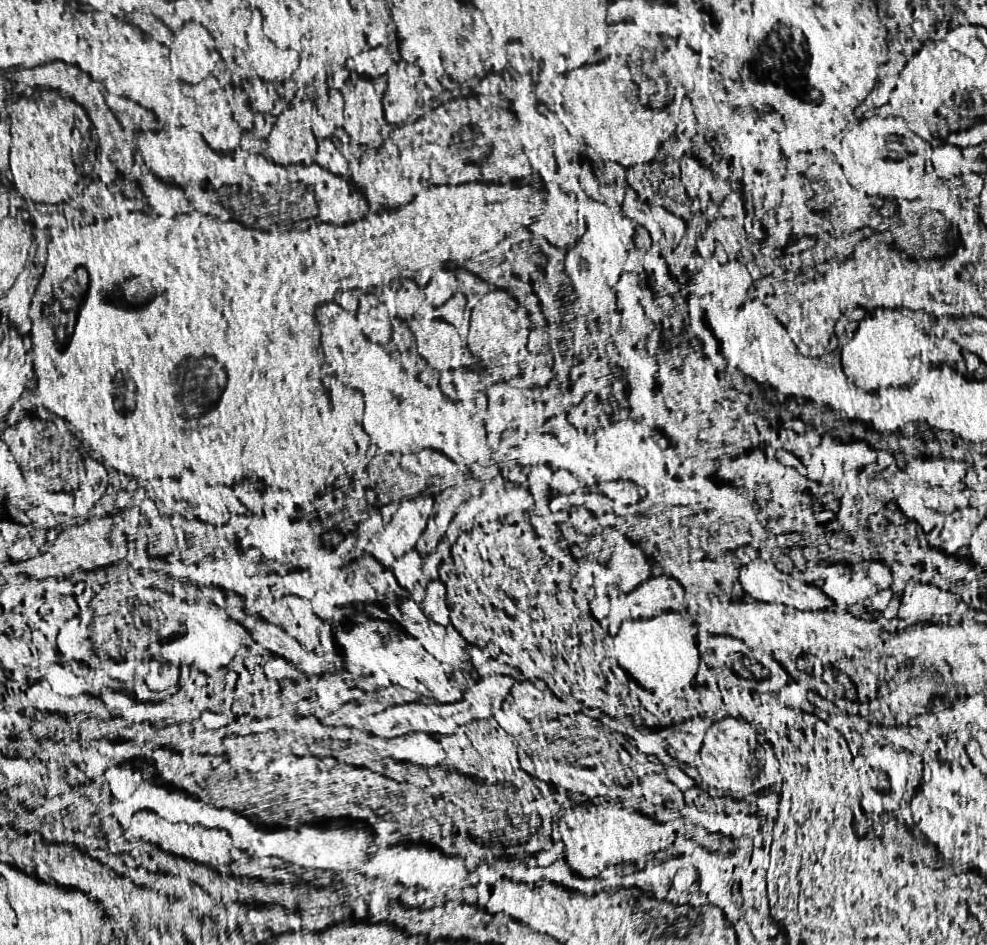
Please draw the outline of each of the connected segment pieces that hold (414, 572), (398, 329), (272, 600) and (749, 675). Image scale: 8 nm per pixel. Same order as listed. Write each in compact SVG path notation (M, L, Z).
M414 548L406 552L404 556L400 556L394 566L394 576L398 584L404 588L410 588L412 584L416 584L420 574L424 572L424 564L426 564L426 558L422 556L420 548Z
M394 318L392 322L392 342L396 344L398 350L410 350L414 346L414 336L412 336L412 330L406 322Z
M274 586L268 594L260 596L256 604L266 620L280 624L304 648L314 648L318 640L318 620L308 600L288 594L282 586Z
M698 636L696 648L700 652L700 666L696 672L698 686L720 686L726 690L738 690L742 694L774 696L782 684L786 684L784 674L772 674L754 658L748 656L748 648L730 636Z

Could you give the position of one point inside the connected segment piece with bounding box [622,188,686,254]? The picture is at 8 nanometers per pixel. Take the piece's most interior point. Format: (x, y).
(665, 229)

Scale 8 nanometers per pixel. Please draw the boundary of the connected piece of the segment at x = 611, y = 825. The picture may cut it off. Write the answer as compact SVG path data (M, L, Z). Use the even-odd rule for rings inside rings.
M574 806L562 810L558 818L558 832L564 846L564 864L568 872L580 878L598 876L604 868L638 862L654 852L654 826L640 812L630 812L624 808Z

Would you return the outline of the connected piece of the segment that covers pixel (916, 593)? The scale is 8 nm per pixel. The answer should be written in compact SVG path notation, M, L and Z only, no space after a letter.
M908 580L902 600L900 600L900 608L898 608L900 616L954 616L956 614L956 598L952 592L942 590L934 584L924 584L924 582L916 582L916 580Z

